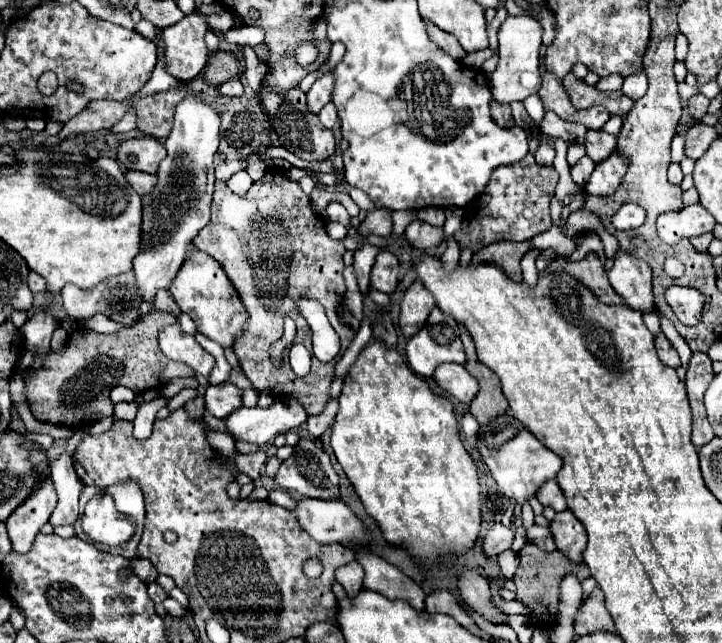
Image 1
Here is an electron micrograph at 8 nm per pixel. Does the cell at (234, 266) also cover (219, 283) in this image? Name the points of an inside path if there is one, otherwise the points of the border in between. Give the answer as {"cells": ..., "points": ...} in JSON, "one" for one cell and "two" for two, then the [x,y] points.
{"cells":"two","points":[[192,247],[207,253],[212,259],[220,263],[246,308],[248,321],[246,321],[243,328],[242,336],[234,341],[232,348]]}

